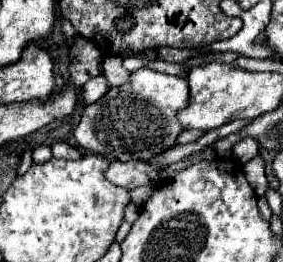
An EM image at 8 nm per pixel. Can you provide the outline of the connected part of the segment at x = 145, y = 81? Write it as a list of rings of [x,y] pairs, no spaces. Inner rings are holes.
[[[142,68],[132,72],[128,84],[112,88],[98,102],[88,104],[84,108],[82,118],[74,128],[74,138],[82,148],[90,150],[92,154],[106,156],[110,160],[150,160],[176,146],[178,136],[182,134],[182,126],[176,114],[178,110],[184,110],[188,106],[188,100],[190,90],[186,78]]]

